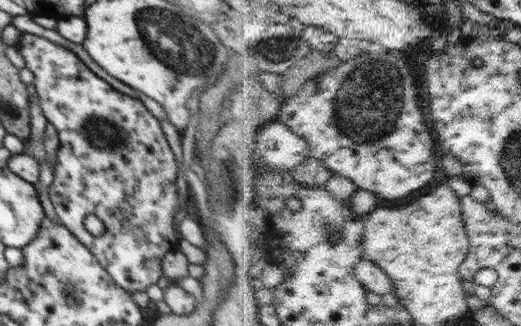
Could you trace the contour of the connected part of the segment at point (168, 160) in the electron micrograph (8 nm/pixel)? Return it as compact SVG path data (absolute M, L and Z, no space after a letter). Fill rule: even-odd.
M23 33L21 42L17 44L19 51L23 54L23 58L27 64L27 68L33 72L35 90L37 90L37 96L39 96L39 104L41 104L41 110L46 116L46 119L53 124L53 128L57 130L59 138L59 148L56 152L55 168L53 182L49 185L49 198L53 203L55 212L61 221L61 225L65 226L78 240L81 242L90 252L95 256L98 264L103 267L111 279L125 291L129 293L143 292L149 286L156 285L159 279L163 276L163 270L161 270L161 260L167 252L175 252L178 250L179 242L182 239L179 232L173 229L173 215L179 209L185 210L185 204L188 202L187 197L180 198L177 188L177 162L175 155L173 154L165 134L159 124L159 120L151 114L140 99L131 98L131 96L125 96L124 93L118 92L115 88L111 88L107 82L103 82L99 76L95 75L77 57L77 54L66 49L62 45L49 41L43 36L38 36L32 33ZM87 215L95 215L103 221L105 232L102 236L92 236L84 228L83 219Z

